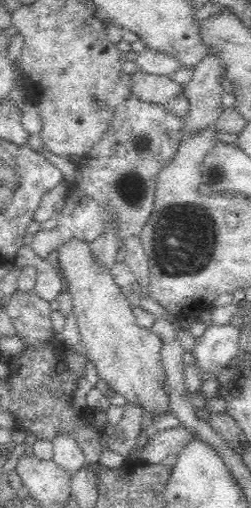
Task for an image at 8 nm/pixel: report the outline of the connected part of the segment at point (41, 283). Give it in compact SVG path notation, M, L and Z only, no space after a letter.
M23 246L21 252L17 254L17 266L21 268L35 268L37 272L37 284L35 284L35 294L45 300L45 302L53 302L57 300L57 296L61 294L63 290L63 282L65 282L65 276L61 272L61 266L57 264L55 258L41 258L33 252L31 246Z

